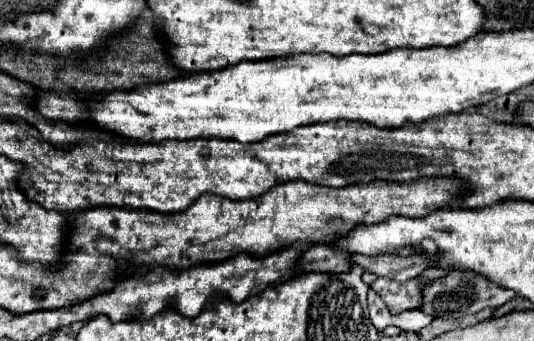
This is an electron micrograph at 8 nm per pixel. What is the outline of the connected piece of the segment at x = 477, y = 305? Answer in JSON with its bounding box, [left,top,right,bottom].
[423,271,515,319]

